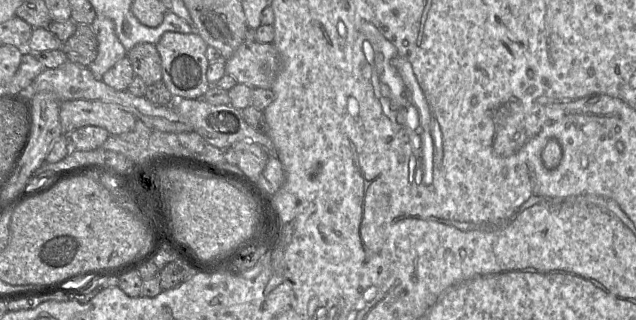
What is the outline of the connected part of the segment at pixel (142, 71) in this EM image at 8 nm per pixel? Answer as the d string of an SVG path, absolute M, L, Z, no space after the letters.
M140 43L127 52L136 76L147 86L162 81L162 63L156 45Z

